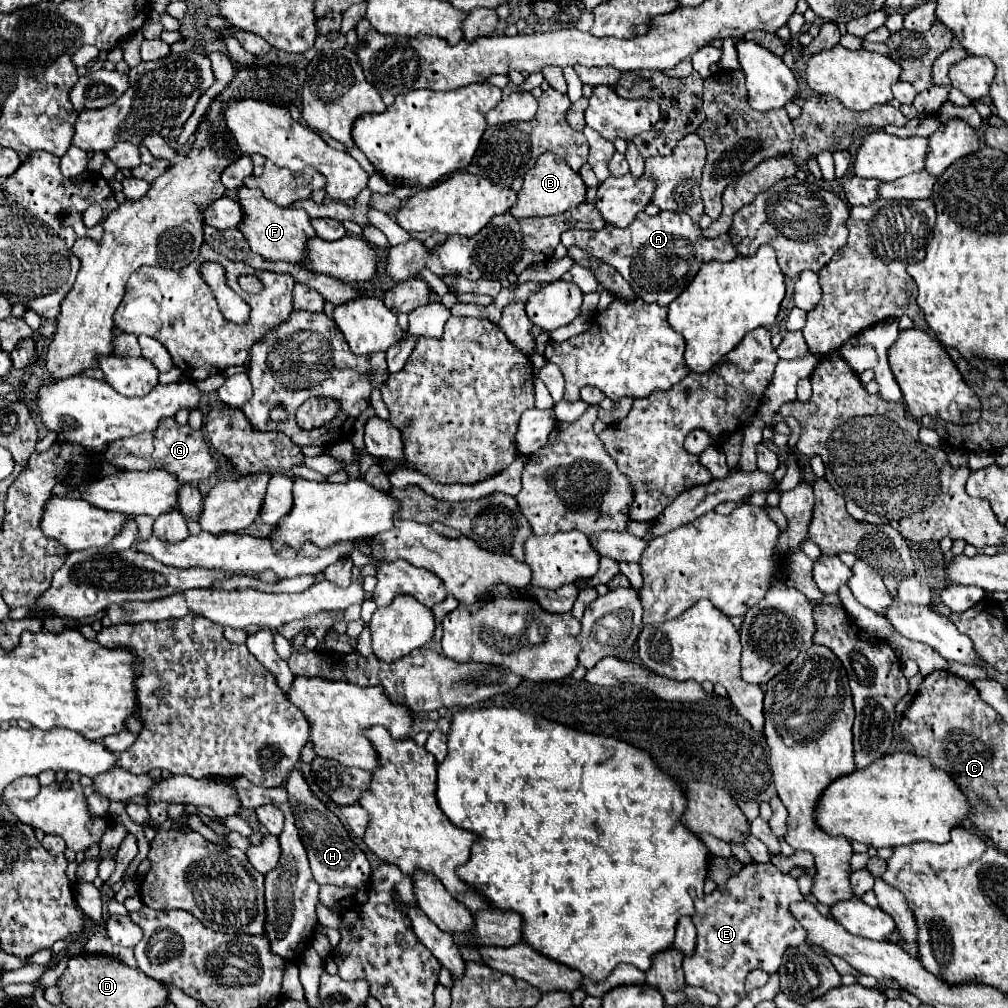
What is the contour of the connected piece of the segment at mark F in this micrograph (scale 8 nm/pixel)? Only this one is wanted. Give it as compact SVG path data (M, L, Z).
M241 187L239 189L239 203L245 207L245 223L241 223L241 231L251 247L251 251L265 261L287 261L291 265L305 263L309 255L307 241L315 237L315 229L311 225L311 219L305 209L293 209L293 207L279 207L277 203L263 197L261 191Z

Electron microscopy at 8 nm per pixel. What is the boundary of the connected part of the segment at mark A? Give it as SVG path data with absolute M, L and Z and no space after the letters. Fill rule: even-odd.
M659 211L655 217L639 213L625 229L611 225L605 225L601 231L569 229L561 235L561 243L565 247L579 247L589 255L613 265L643 301L659 303L663 307L667 307L693 281L705 263L733 261L739 255L727 233L717 239L705 239L701 229L691 223L689 215L679 211ZM641 279L649 281L651 287L641 287Z

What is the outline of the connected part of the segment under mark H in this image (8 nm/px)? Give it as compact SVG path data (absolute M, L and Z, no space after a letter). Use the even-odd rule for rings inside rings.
M293 769L285 781L285 789L289 795L291 811L295 815L295 825L301 835L301 843L305 845L309 861L311 861L311 871L313 871L315 881L319 885L329 883L329 885L337 885L337 887L367 885L367 881L371 877L371 867L369 867L365 853L355 845L349 831L339 821L339 817L335 813L331 813L329 807L321 799L315 797L315 793L311 791L311 787L305 781L305 775L301 771Z

